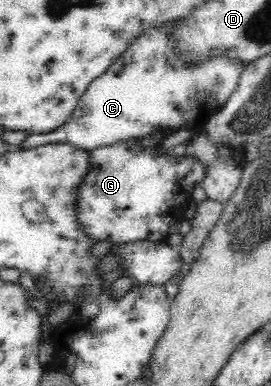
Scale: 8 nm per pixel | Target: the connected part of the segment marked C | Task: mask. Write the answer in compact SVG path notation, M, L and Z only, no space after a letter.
M176 17L172 21L150 25L148 29L140 31L140 35L130 41L130 45L112 61L112 65L108 65L106 72L88 85L64 125L50 133L29 135L20 149L33 149L49 144L69 144L89 153L100 147L112 147L130 141L141 142L146 137L152 137L154 132L164 132L167 137L180 129L189 129L192 136L194 132L202 131L207 121L220 113L228 103L240 83L240 77L247 64L244 61L234 62L218 56L185 61L173 43L173 31L183 19L184 17Z

